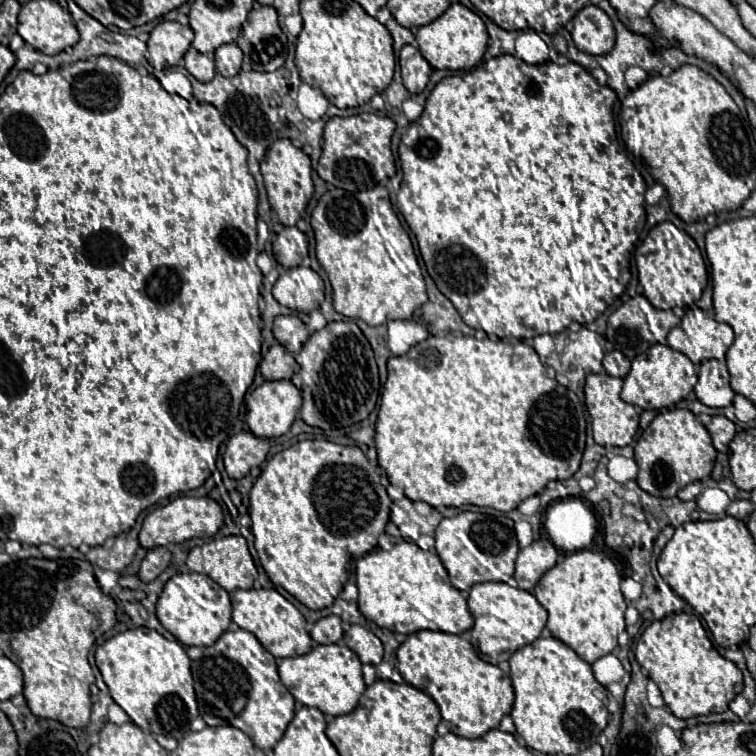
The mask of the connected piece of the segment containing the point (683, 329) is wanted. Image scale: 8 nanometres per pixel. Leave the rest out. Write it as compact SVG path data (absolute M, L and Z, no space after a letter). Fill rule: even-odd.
M689 306L681 324L667 334L667 342L673 350L683 352L695 366L711 358L725 362L725 352L733 344L733 328L717 322L705 310Z

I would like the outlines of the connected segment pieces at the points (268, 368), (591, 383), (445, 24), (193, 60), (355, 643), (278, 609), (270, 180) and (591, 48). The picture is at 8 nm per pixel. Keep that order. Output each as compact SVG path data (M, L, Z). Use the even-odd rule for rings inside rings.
M279 342L269 348L263 362L259 364L259 372L265 380L289 380L297 370L297 362L291 352L287 352Z
M589 374L585 380L585 406L591 416L591 428L593 438L599 446L611 448L611 446L629 446L633 442L633 436L639 428L639 412L633 404L627 404L621 400L621 378L613 378L609 374Z
M453 2L443 16L439 16L437 20L433 20L431 24L425 24L417 30L415 40L419 44L419 50L423 54L423 58L439 70L469 70L473 66L479 64L479 60L485 54L487 48L487 28L483 24L483 20L471 12L467 6Z
M189 48L183 56L185 68L189 74L193 74L199 82L209 82L215 76L215 62L211 56L197 52L195 48Z
M351 624L349 630L345 630L343 640L359 656L359 660L363 664L377 666L381 662L381 658L383 658L383 644L371 630L367 630L367 628L359 626L359 624Z
M259 588L259 590L235 590L233 592L233 622L255 634L257 640L275 656L275 658L287 658L287 656L301 656L307 654L313 648L313 640L309 632L305 630L305 618L303 614L287 600L283 598L275 588Z
M277 140L265 154L265 162L261 162L269 204L277 214L277 220L285 226L295 226L301 218L309 198L313 196L313 182L311 182L311 160L291 144L291 140Z
M587 4L573 18L571 38L581 52L599 56L607 54L615 42L611 18L595 4Z

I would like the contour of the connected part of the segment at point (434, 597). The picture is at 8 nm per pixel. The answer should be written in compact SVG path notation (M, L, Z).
M399 542L391 550L375 550L361 556L355 564L355 582L359 588L357 604L361 614L391 632L413 634L429 628L461 634L473 626L467 600L451 586L439 556L421 550L415 542Z

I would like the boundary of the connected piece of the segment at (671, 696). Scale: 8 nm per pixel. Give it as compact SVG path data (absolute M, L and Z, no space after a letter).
M681 612L653 620L637 640L635 656L647 670L649 678L659 686L667 708L683 720L711 712L725 712L729 702L743 690L741 670L715 650L695 614Z

